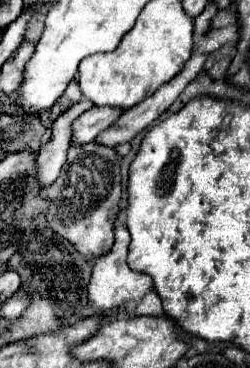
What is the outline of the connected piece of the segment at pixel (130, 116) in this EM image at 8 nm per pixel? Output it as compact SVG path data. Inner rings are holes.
M193 53L189 63L185 65L185 69L181 71L181 75L177 75L177 79L165 83L165 87L161 87L161 91L157 91L157 95L145 99L145 103L141 103L139 107L133 107L133 109L121 113L121 117L111 127L107 127L103 133L99 133L95 137L95 143L115 147L119 143L131 141L149 123L153 123L165 109L169 109L169 105L179 97L179 93L185 89L185 85L195 79L197 71L201 71L203 63L205 63L205 55Z

